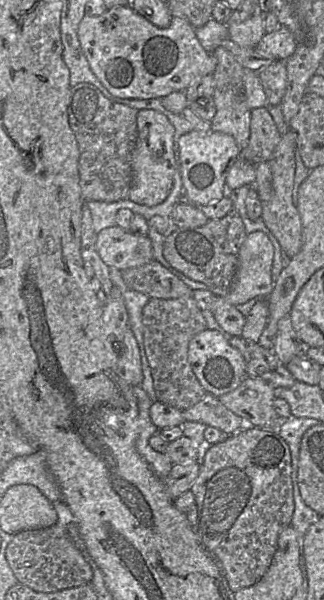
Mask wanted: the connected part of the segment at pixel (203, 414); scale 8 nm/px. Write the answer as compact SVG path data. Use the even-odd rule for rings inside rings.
M206 394L193 407L182 410L185 421L203 423L215 427L227 435L233 435L246 426L244 419L227 409L218 397Z

